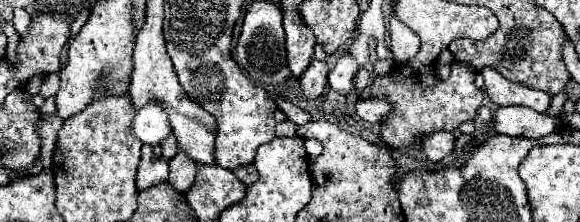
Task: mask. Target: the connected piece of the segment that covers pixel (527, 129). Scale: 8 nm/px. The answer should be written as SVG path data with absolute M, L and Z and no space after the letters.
M505 106L495 112L493 124L499 134L543 138L557 130L559 120L547 114L539 114L527 106Z

